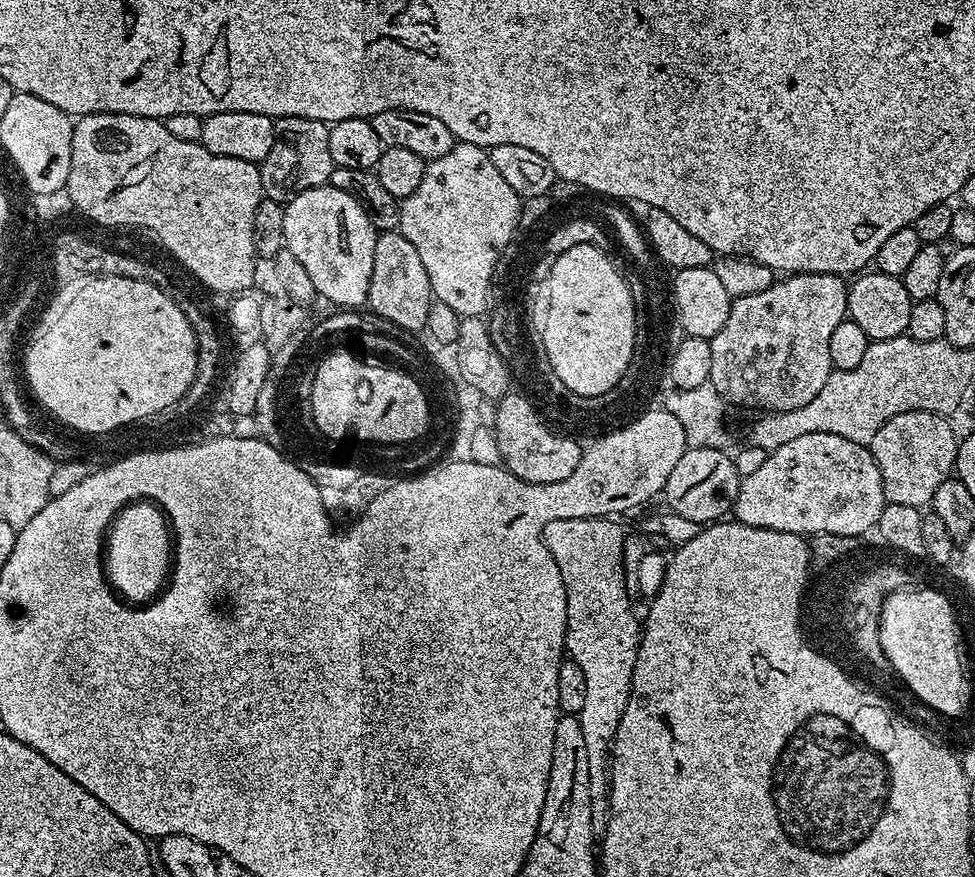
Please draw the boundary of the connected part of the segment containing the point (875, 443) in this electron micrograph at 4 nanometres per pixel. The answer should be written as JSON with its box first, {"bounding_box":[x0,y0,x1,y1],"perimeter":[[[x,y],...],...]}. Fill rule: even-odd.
{"bounding_box":[870,412,958,510],"perimeter":[[[907,412],[890,418],[890,422],[874,434],[870,451],[882,474],[882,490],[887,503],[919,510],[931,505],[938,486],[953,475],[956,467],[958,435],[950,421],[936,412]]]}

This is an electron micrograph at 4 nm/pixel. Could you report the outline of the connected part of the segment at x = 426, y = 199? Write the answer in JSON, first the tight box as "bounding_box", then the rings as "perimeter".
{"bounding_box":[398,143,522,316],"perimeter":[[[456,143],[450,154],[434,158],[424,165],[422,182],[418,190],[410,194],[400,205],[400,226],[398,231],[418,250],[422,266],[426,266],[426,278],[430,278],[432,295],[436,300],[446,302],[450,310],[459,316],[484,316],[488,308],[488,287],[496,276],[496,264],[500,253],[511,240],[519,224],[522,197],[511,188],[490,162],[487,151],[473,144]]]}

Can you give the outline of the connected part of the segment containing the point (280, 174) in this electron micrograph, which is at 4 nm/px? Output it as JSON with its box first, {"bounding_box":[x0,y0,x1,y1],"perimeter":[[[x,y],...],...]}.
{"bounding_box":[258,117,334,205],"perimeter":[[[279,117],[274,123],[274,146],[270,154],[261,160],[258,167],[262,193],[267,199],[282,205],[288,204],[298,194],[306,190],[323,188],[334,167],[330,158],[329,125],[314,118]]]}

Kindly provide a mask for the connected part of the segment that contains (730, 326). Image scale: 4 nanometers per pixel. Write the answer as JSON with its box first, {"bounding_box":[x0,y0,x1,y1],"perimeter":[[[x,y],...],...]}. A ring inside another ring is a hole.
{"bounding_box":[710,272,849,413],"perimeter":[[[794,272],[781,275],[760,293],[733,299],[722,330],[712,336],[710,382],[729,405],[764,408],[765,413],[798,410],[826,386],[833,366],[830,362],[830,334],[848,316],[849,285],[845,277],[821,272]]]}

